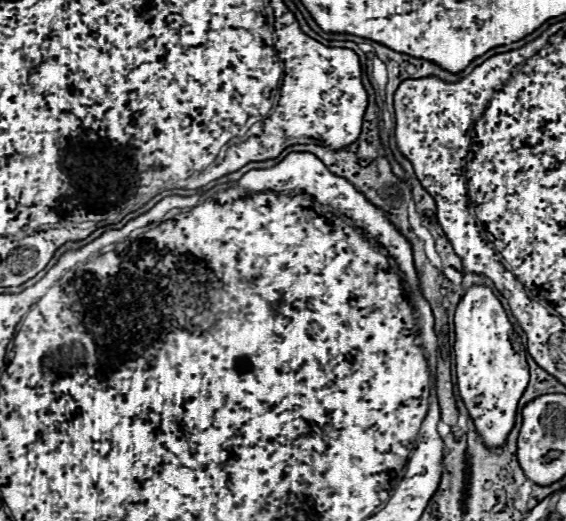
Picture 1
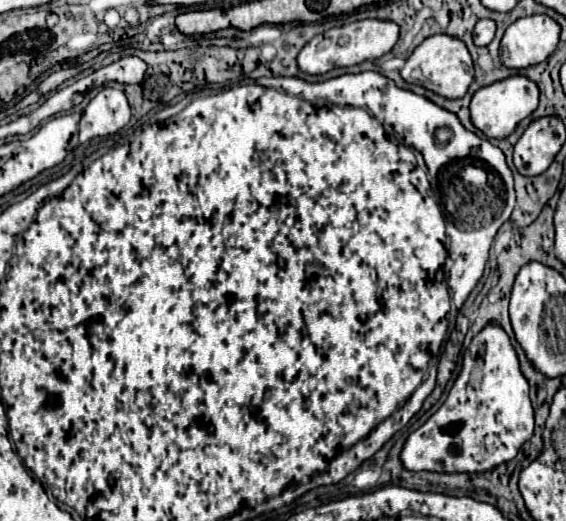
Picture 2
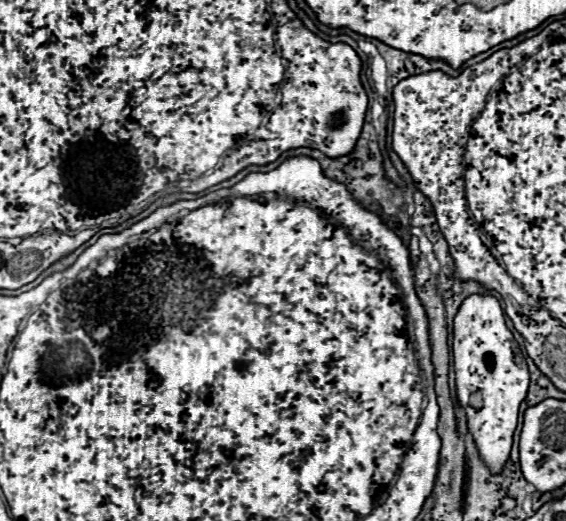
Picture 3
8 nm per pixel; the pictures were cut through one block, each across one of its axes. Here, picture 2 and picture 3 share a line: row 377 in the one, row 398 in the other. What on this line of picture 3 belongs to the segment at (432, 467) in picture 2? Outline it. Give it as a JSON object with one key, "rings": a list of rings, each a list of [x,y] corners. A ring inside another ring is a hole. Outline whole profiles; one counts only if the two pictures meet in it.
{"rings":[[[470,294],[454,318],[454,370],[456,396],[466,410],[468,430],[488,468],[498,474],[508,460],[512,434],[516,430],[518,408],[526,398],[530,374],[518,342],[506,326],[500,302],[494,296]]]}

